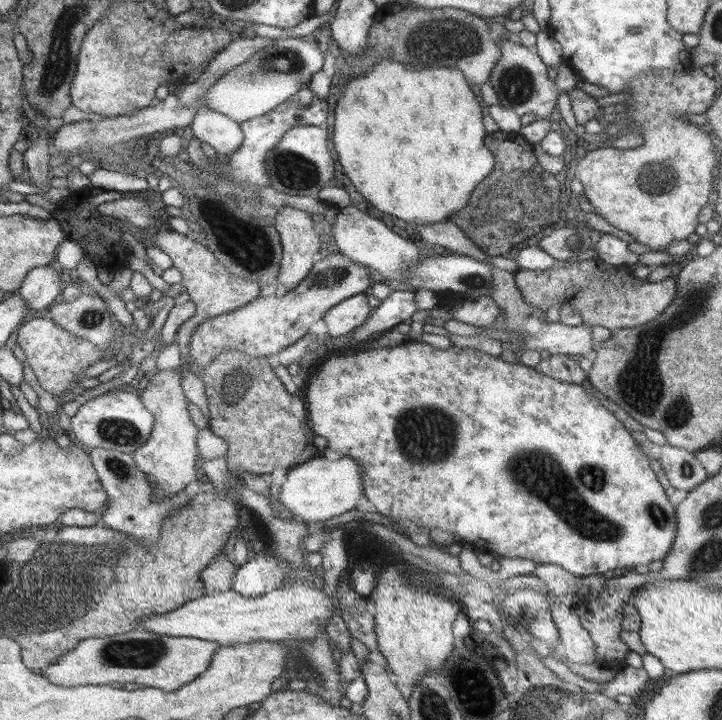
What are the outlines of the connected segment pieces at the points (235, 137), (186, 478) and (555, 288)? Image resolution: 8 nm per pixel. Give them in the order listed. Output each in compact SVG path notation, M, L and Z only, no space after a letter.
M205 105L197 107L189 128L205 150L220 155L231 154L243 140L238 122Z
M181 362L177 369L158 370L139 393L143 406L154 418L149 439L141 449L132 453L135 467L145 474L148 481L155 486L155 498L169 498L181 493L186 484L194 481L195 460L198 457L198 432L187 411L187 401L183 395L181 382Z
M598 256L577 260L564 260L564 265L552 265L545 270L518 268L513 275L515 286L522 301L537 311L546 312L556 302L570 306L581 317L584 325L602 326L611 330L631 328L653 320L677 294L677 285L672 277L664 282L648 282L633 277L628 266L611 266Z

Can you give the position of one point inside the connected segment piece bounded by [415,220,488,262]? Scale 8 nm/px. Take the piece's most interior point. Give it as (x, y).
(446, 234)

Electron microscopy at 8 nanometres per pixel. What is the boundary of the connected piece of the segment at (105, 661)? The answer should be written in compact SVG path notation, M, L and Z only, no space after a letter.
M144 629L106 636L86 638L73 650L59 657L43 672L47 682L55 686L110 685L113 682L136 688L157 688L173 692L194 681L208 669L211 657L220 646L216 642L198 638L181 638L153 634Z

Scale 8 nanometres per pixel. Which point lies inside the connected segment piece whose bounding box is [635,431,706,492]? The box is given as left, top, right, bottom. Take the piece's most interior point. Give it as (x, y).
(682, 470)

